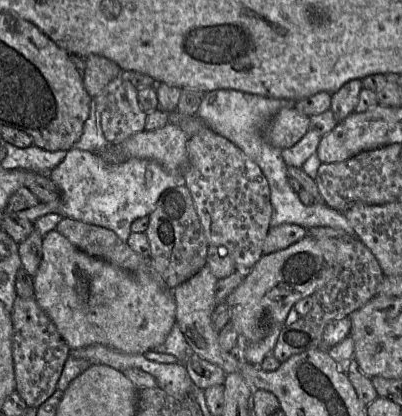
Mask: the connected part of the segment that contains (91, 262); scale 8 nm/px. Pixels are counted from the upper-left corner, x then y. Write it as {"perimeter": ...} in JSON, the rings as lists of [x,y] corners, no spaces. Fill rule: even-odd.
{"perimeter":[[[56,229],[43,238],[43,256],[33,276],[34,298],[72,349],[102,345],[128,354],[144,354],[161,345],[176,320],[173,289],[161,287],[143,272],[129,272],[75,247]]]}

